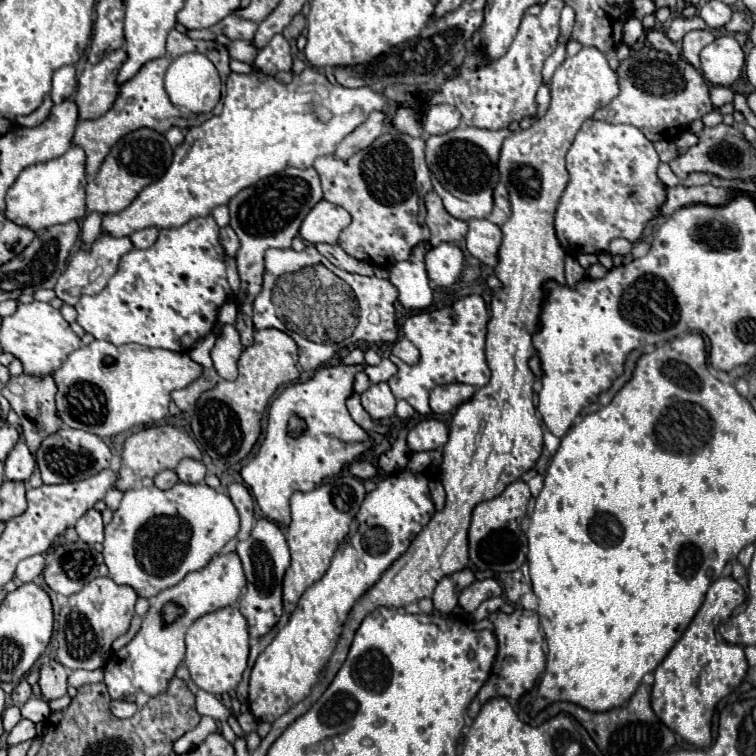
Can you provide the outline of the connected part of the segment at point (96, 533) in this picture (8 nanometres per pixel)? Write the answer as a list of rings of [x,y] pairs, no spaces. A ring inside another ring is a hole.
[[[88,510],[78,522],[76,522],[76,532],[80,536],[80,540],[84,540],[86,544],[96,544],[102,542],[104,538],[104,524],[102,524],[102,516],[98,510]]]

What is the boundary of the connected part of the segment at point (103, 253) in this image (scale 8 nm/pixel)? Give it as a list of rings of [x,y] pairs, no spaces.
[[[102,234],[90,252],[82,252],[78,250],[72,260],[68,262],[68,268],[64,270],[64,274],[58,278],[58,284],[56,284],[56,296],[62,298],[64,302],[68,304],[76,304],[78,302],[78,296],[70,294],[72,288],[80,288],[82,294],[98,294],[102,292],[102,288],[106,286],[108,278],[118,270],[118,262],[120,258],[132,250],[132,242],[130,238],[114,238],[114,236],[108,236],[108,234]]]

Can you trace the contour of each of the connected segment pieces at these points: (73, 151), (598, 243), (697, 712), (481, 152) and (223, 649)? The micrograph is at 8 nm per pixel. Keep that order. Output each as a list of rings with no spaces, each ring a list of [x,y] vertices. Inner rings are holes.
[[[72,146],[68,148],[68,152],[64,152],[62,156],[54,160],[24,168],[20,176],[16,178],[16,182],[6,192],[6,208],[4,208],[6,220],[12,220],[14,224],[20,224],[34,232],[54,226],[54,224],[82,220],[86,216],[84,160],[86,160],[84,150]]]
[[[586,120],[578,130],[572,148],[566,156],[566,168],[570,174],[570,182],[560,198],[556,210],[556,236],[562,248],[570,256],[580,256],[584,252],[596,254],[604,252],[612,238],[626,238],[636,242],[644,228],[660,216],[660,208],[666,200],[666,186],[658,178],[658,164],[660,158],[654,150],[654,144],[630,124],[608,124],[600,120]]]
[[[718,578],[706,592],[704,604],[698,614],[682,634],[682,638],[668,652],[664,662],[654,670],[654,686],[652,686],[652,710],[656,716],[684,740],[694,746],[708,748],[712,742],[712,714],[728,692],[738,688],[748,672],[748,662],[744,656],[744,648],[736,644],[720,644],[716,638],[716,630],[712,626],[712,618],[716,616],[716,628],[729,618],[733,609],[742,604],[746,598],[744,588],[734,578]]]
[[[460,126],[442,136],[426,138],[426,162],[432,172],[432,184],[444,202],[444,208],[458,220],[486,218],[492,212],[492,190],[498,184],[498,154],[512,130],[482,130]]]
[[[222,608],[210,614],[204,614],[202,618],[198,618],[186,632],[186,658],[184,658],[184,666],[190,670],[190,676],[194,680],[194,684],[210,694],[224,694],[230,692],[238,686],[238,682],[242,680],[242,674],[246,670],[246,662],[248,662],[248,626],[244,616],[238,612],[238,608]]]

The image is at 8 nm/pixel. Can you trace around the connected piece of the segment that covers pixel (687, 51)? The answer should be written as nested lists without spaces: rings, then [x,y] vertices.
[[[692,30],[692,32],[688,32],[688,34],[682,38],[682,56],[698,70],[698,68],[700,68],[700,58],[698,58],[698,54],[700,54],[700,50],[702,50],[704,46],[708,46],[712,40],[714,40],[714,36],[712,36],[712,32],[708,32],[708,30]]]

